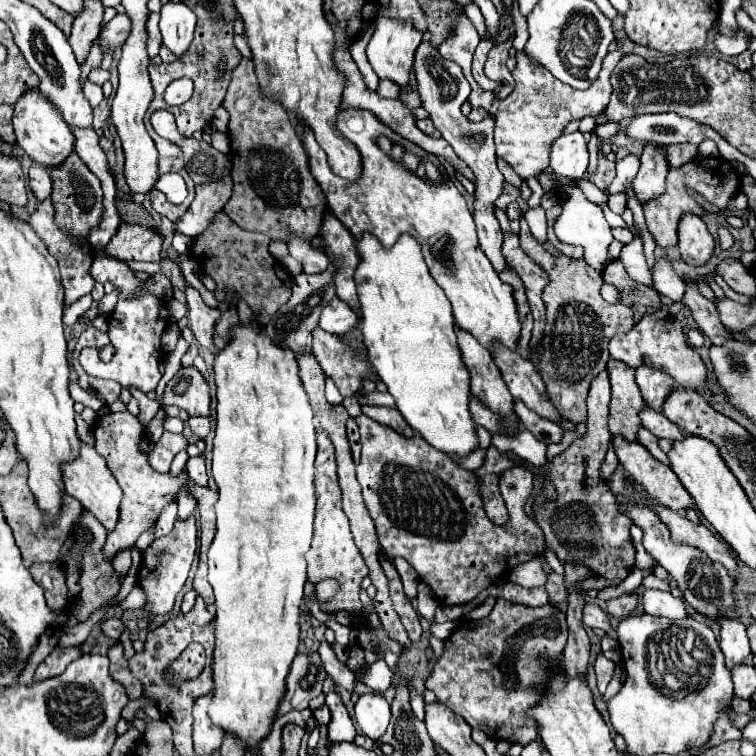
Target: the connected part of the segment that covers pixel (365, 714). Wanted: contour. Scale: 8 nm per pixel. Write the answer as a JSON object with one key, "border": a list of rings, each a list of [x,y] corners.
{"border":[[[363,694],[355,704],[355,718],[363,734],[377,740],[389,726],[391,706],[381,694]]]}

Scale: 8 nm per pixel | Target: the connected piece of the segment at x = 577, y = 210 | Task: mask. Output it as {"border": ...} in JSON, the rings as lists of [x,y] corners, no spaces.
{"border":[[[563,186],[559,192],[561,192],[561,202],[563,202],[563,212],[553,226],[555,234],[559,236],[561,242],[581,246],[583,248],[583,260],[591,268],[603,272],[603,268],[607,268],[607,264],[611,264],[611,260],[613,260],[609,256],[609,250],[607,250],[609,244],[613,242],[613,234],[611,234],[609,222],[603,216],[603,208],[599,204],[587,200],[587,196],[575,186]]]}

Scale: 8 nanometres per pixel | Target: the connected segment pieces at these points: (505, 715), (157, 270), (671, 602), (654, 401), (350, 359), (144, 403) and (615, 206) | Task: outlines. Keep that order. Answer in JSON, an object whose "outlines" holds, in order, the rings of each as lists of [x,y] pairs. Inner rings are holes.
{"outlines":[[[[497,600],[493,612],[481,620],[463,620],[443,642],[443,654],[439,662],[433,666],[431,676],[427,678],[427,690],[433,690],[441,704],[447,704],[455,714],[463,716],[463,720],[471,728],[483,730],[491,740],[507,740],[519,742],[527,746],[537,740],[537,726],[533,720],[525,718],[527,708],[539,702],[543,684],[549,676],[549,668],[539,662],[539,654],[547,654],[549,660],[561,660],[563,648],[567,644],[567,622],[565,614],[557,610],[553,604],[543,604],[539,608],[511,604],[507,600]]],[[[125,262],[133,271],[144,271],[149,275],[162,274],[160,265],[156,262]]],[[[645,590],[641,596],[643,610],[651,616],[665,616],[671,620],[687,618],[687,606],[683,600],[673,598],[671,592],[659,592],[659,590]]],[[[639,366],[637,368],[637,386],[641,388],[643,400],[655,412],[661,412],[663,400],[669,396],[671,388],[675,388],[675,380],[667,376],[663,370]]],[[[315,328],[313,352],[323,372],[335,382],[343,396],[355,396],[355,392],[361,390],[363,376],[375,380],[369,374],[369,362],[357,358],[353,350],[335,334]]],[[[131,390],[131,394],[139,400],[139,422],[143,424],[143,426],[147,426],[151,420],[153,420],[153,416],[157,414],[157,410],[159,410],[159,402],[155,402],[155,400],[151,400],[151,398],[147,398],[147,394],[143,394],[143,392],[137,392],[137,390]]],[[[615,194],[615,196],[609,196],[609,200],[607,200],[607,206],[615,212],[615,214],[623,214],[625,212],[625,208],[627,208],[627,198],[625,198],[625,194]]]]}

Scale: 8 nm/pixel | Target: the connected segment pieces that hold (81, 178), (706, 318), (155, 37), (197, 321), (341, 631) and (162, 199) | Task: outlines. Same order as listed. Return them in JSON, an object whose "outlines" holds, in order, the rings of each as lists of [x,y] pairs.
{"outlines":[[[[75,152],[65,160],[65,164],[47,170],[53,178],[51,202],[55,202],[55,224],[59,224],[59,228],[67,232],[67,236],[79,236],[87,240],[89,232],[99,226],[105,210],[99,178],[85,166],[85,162]]],[[[687,282],[687,292],[685,292],[685,296],[683,296],[683,304],[691,310],[693,320],[697,322],[699,330],[701,330],[705,336],[709,336],[711,344],[721,346],[723,342],[733,340],[733,334],[721,324],[719,312],[717,312],[717,308],[715,308],[715,304],[713,304],[711,300],[703,298],[703,296],[699,294],[697,286],[691,284],[691,282]]],[[[151,12],[147,20],[147,54],[157,56],[161,48],[161,36],[159,36],[159,14]]],[[[187,288],[187,306],[189,306],[189,328],[193,330],[197,342],[203,348],[211,350],[211,354],[215,356],[219,348],[213,344],[213,334],[215,334],[215,324],[221,316],[221,310],[209,308],[195,288]]],[[[331,620],[331,622],[327,622],[327,626],[335,632],[335,640],[337,640],[337,644],[341,644],[341,646],[347,646],[349,644],[349,628],[343,628],[343,626],[339,626],[335,620]]],[[[153,190],[149,196],[151,196],[151,206],[153,206],[153,210],[159,212],[161,216],[171,216],[171,210],[173,210],[173,214],[177,214],[177,210],[181,210],[181,208],[175,208],[175,206],[167,200],[167,196],[165,196],[163,192],[159,192],[159,190]]]]}

